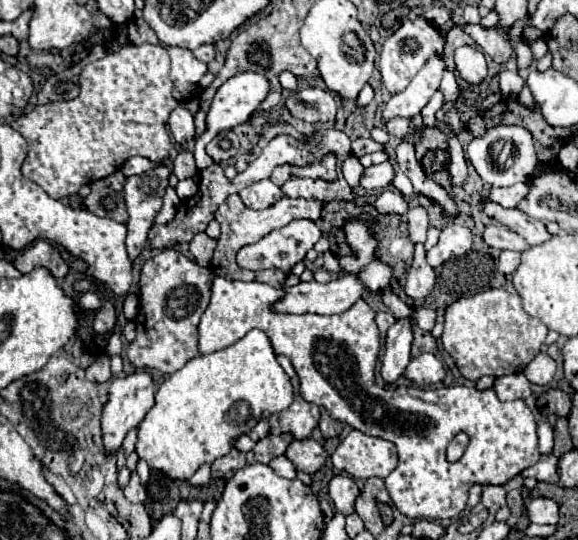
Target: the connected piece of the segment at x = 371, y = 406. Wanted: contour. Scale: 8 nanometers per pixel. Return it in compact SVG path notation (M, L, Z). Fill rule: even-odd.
M217 276L211 284L211 300L207 310L199 322L199 352L211 354L235 344L243 338L249 330L259 328L263 330L275 354L289 356L293 368L297 370L301 382L301 396L315 404L321 402L331 418L339 422L347 422L353 428L391 440L399 450L399 466L385 478L387 492L395 502L397 510L407 518L453 518L457 516L467 502L467 490L471 484L505 484L521 470L533 466L541 452L537 448L537 422L533 412L523 400L501 402L497 394L489 390L477 390L469 386L439 386L439 388L417 388L417 386L395 386L395 388L381 388L375 384L373 366L377 364L379 356L379 330L375 324L375 312L369 308L365 300L357 300L353 308L343 314L335 316L319 316L319 314L285 314L275 312L273 306L283 300L285 290L273 288L261 282L241 282ZM457 432L467 432L469 446L461 460L447 462L445 448Z

